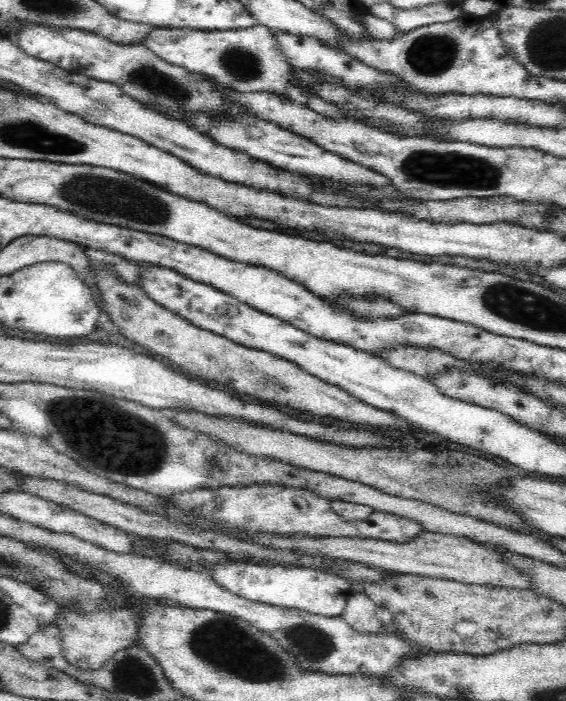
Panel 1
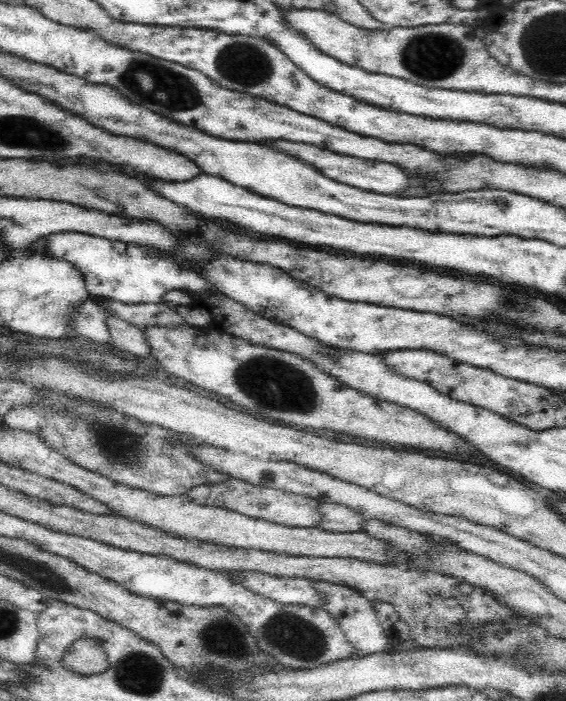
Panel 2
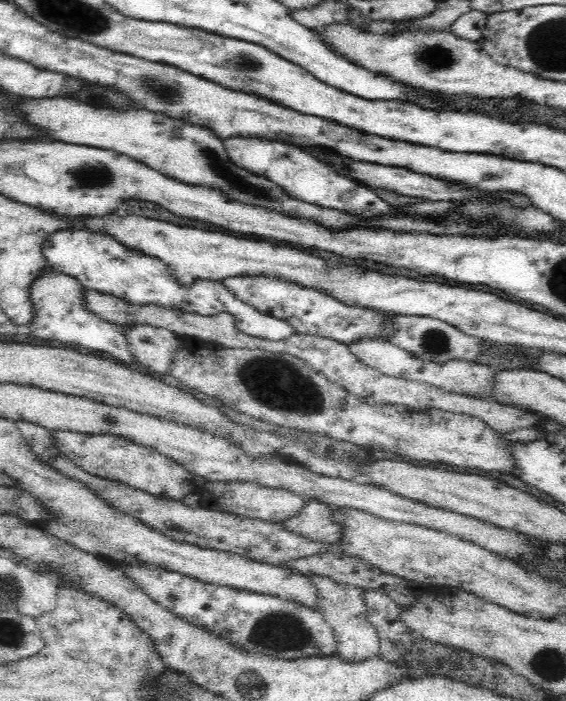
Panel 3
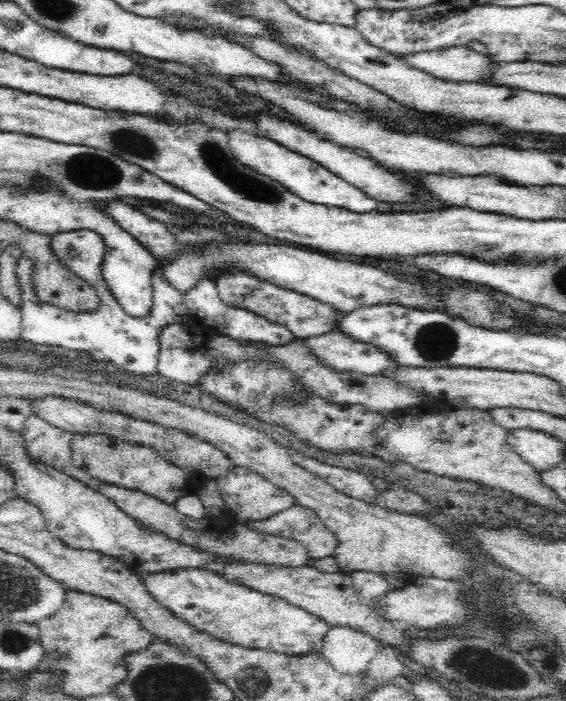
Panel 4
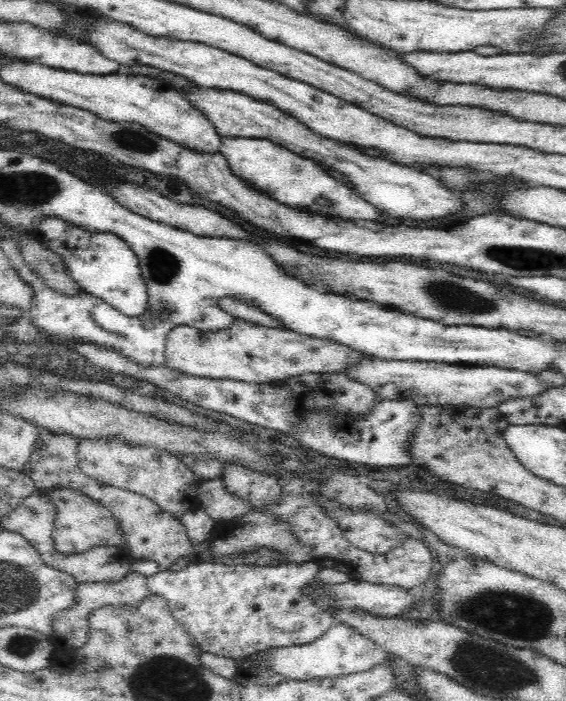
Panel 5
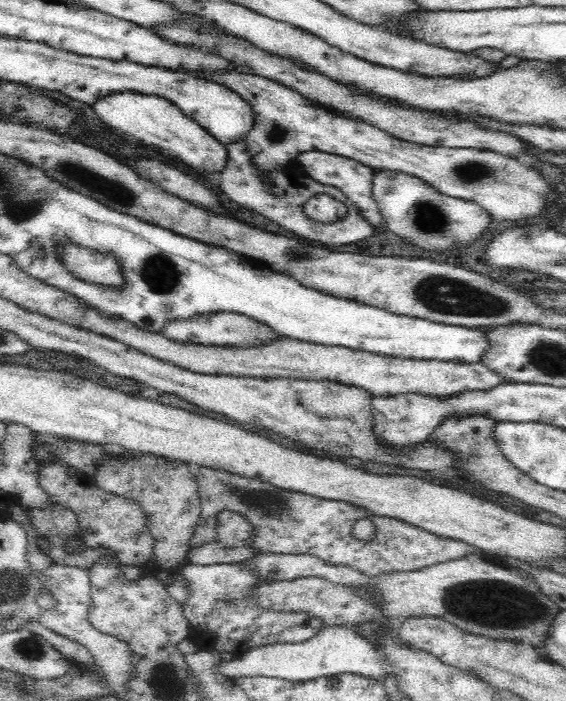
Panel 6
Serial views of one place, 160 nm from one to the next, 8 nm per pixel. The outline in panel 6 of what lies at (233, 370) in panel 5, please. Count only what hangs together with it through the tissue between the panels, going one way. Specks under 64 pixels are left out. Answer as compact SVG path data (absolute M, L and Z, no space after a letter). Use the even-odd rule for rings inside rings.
M216 312L206 315L195 315L188 319L175 319L168 322L163 332L170 340L178 343L202 344L218 347L250 347L260 345L267 341L279 338L270 327L247 318L242 314L232 312Z

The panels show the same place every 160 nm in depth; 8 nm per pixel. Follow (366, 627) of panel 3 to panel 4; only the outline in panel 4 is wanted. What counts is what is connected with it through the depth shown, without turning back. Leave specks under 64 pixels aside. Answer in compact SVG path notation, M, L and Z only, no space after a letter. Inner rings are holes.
M347 626L329 627L320 655L336 672L364 673L379 649L378 641Z

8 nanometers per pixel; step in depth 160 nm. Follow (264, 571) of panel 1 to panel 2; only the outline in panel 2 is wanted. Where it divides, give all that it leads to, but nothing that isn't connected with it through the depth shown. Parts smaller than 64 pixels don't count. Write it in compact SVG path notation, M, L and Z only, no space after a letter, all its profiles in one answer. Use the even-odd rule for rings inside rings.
M242 571L241 577L241 586L270 600L282 604L307 604L314 608L318 608L322 604L322 600L318 597L310 579L279 578L254 571Z

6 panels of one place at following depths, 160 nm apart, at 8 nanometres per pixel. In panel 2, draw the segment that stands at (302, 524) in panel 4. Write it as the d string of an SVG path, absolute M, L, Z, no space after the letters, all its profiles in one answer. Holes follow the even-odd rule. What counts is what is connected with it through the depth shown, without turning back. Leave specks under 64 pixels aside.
M319 503L318 513L322 520L316 527L333 533L358 532L364 519L360 513L336 503Z

